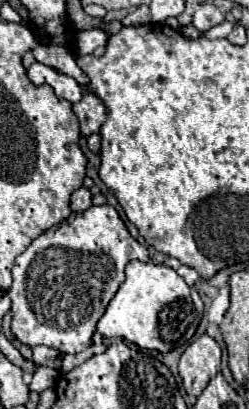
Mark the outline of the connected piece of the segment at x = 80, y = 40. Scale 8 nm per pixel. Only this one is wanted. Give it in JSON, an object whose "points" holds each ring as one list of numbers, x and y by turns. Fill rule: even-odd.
{"points":[[87,30,87,32,79,32,77,40,75,40,75,52,83,52,83,54,91,54,97,46,107,44,107,34,101,30]]}

